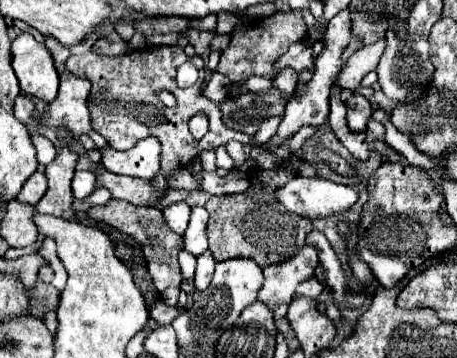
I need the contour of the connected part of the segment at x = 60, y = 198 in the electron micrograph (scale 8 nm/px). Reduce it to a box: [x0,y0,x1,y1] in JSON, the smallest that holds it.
[36,149,78,215]

